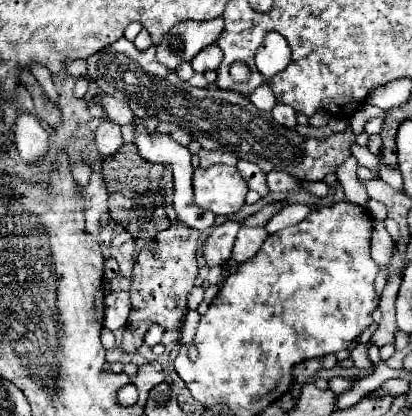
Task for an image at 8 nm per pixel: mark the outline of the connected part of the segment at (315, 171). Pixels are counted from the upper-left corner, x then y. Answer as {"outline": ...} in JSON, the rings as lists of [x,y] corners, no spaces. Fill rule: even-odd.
{"outline":[[[121,38],[109,46],[109,50],[93,54],[93,58],[87,62],[87,70],[105,94],[127,102],[133,116],[171,122],[187,130],[193,140],[201,144],[201,148],[237,154],[237,158],[257,164],[263,172],[283,170],[293,178],[317,182],[335,172],[351,156],[349,146],[355,142],[351,128],[339,134],[331,134],[323,140],[303,138],[295,130],[287,130],[273,122],[273,116],[269,112],[261,112],[249,98],[237,92],[189,86],[173,70],[155,60],[155,46],[137,50],[133,42]]]}

